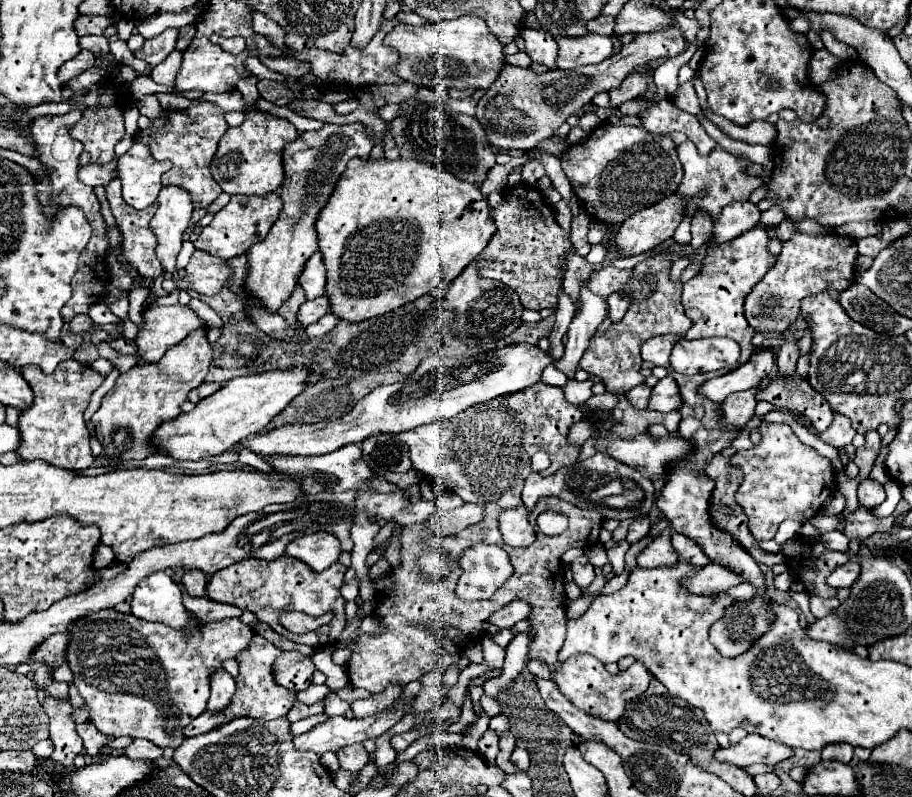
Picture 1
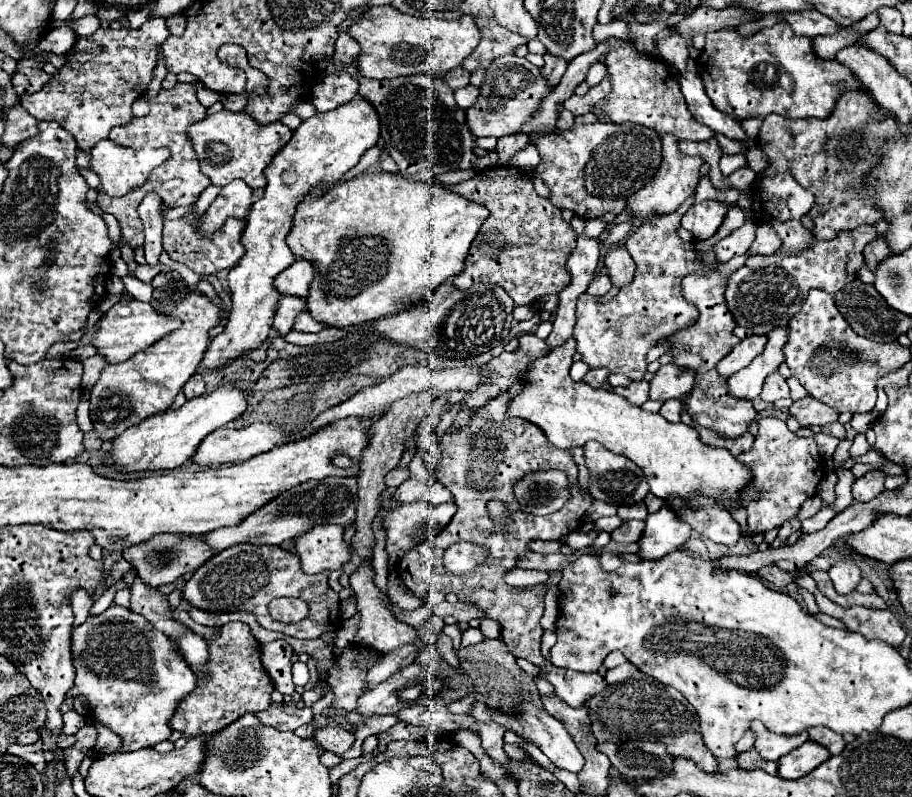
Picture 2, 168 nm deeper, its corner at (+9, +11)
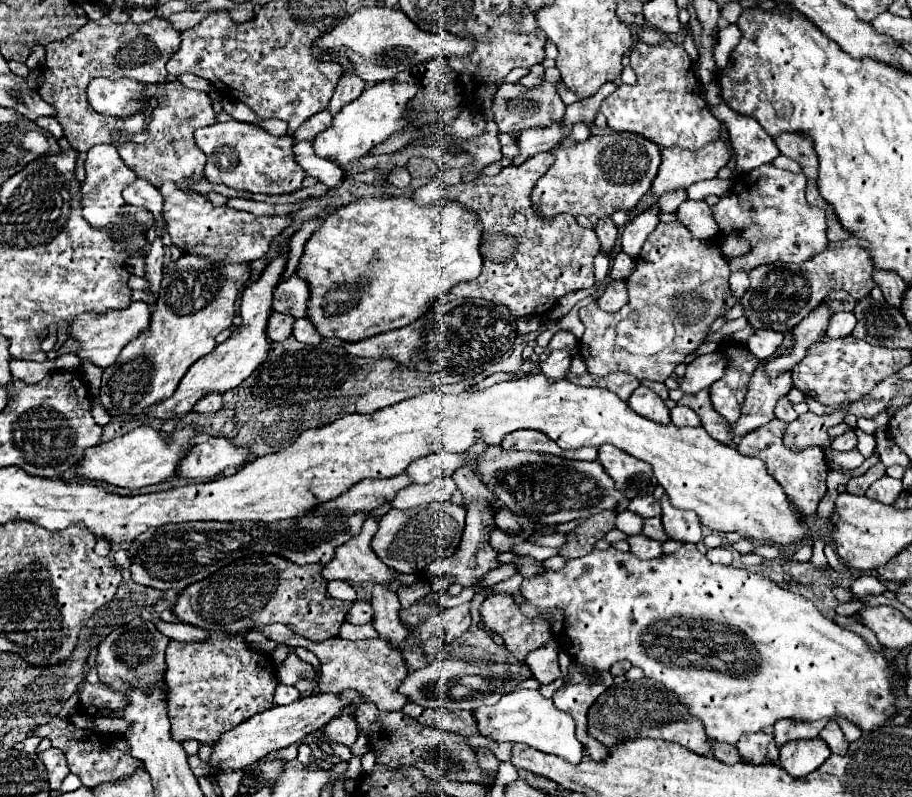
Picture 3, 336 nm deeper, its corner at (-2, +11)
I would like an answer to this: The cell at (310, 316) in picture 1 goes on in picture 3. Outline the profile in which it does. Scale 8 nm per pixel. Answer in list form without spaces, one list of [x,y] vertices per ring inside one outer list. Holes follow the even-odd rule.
[[[272,313],[270,319],[268,319],[268,327],[266,327],[266,337],[274,343],[278,341],[284,341],[292,335],[292,323],[294,323],[294,317],[290,315],[282,315],[282,313]]]

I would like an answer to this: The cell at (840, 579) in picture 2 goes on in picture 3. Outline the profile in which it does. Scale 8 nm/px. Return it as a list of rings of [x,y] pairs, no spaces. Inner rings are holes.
[[[862,575],[852,581],[850,591],[858,597],[870,597],[870,595],[882,595],[886,591],[886,585],[874,575]]]

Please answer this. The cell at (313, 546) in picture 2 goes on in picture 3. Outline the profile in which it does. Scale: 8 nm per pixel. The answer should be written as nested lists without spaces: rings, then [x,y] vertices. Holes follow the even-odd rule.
[[[368,517],[360,535],[352,537],[348,543],[336,549],[334,559],[324,567],[322,575],[326,579],[342,579],[352,583],[370,581],[374,585],[390,585],[390,589],[396,593],[402,587],[402,583],[398,581],[398,573],[386,567],[370,549],[376,525],[378,523],[372,517]]]

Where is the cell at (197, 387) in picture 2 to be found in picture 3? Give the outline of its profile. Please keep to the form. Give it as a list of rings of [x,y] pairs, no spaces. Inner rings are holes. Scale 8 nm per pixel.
[[[214,393],[214,395],[206,395],[204,399],[200,399],[194,405],[194,411],[196,413],[214,413],[214,411],[220,411],[220,407],[222,407],[222,395]]]

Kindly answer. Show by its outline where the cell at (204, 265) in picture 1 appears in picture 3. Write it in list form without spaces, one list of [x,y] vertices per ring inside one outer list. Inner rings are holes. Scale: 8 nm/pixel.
[[[166,181],[160,187],[164,197],[164,219],[170,237],[186,253],[198,253],[210,257],[210,261],[226,263],[250,263],[266,255],[274,237],[278,237],[292,223],[292,215],[256,217],[248,211],[238,211],[230,207],[214,207],[206,195],[182,191],[174,183]]]

